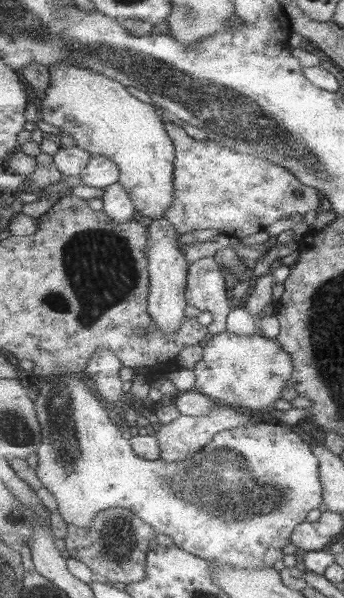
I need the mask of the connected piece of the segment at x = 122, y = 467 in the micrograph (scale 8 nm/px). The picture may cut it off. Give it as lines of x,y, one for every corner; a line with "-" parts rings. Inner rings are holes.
64,371
60,376
44,377
41,380
42,388
35,401
43,434
43,443
37,450
39,454
37,475
43,486
54,496
59,514
67,524
81,526
88,530
93,527
93,520
102,511
110,508
124,508
134,511
144,522
150,523
150,526
153,526
158,534
169,536
182,550
189,552
189,554
194,554
194,556
208,562
225,563
240,569
262,570
274,568
274,564
284,558
284,546
291,544
291,538
297,526
306,522
306,516
312,510
320,508
322,503
325,502
322,482
320,482
320,466
318,466
317,455
312,454
312,448
298,434
291,432
287,427
282,427
281,423
250,423
243,427
233,428
230,431
222,431
200,452
180,462
166,462
162,458
158,460
144,459
134,452
131,439
124,439
124,436
122,436
123,430
110,420
106,405
104,405
101,397
92,388
88,378
85,378
85,374

